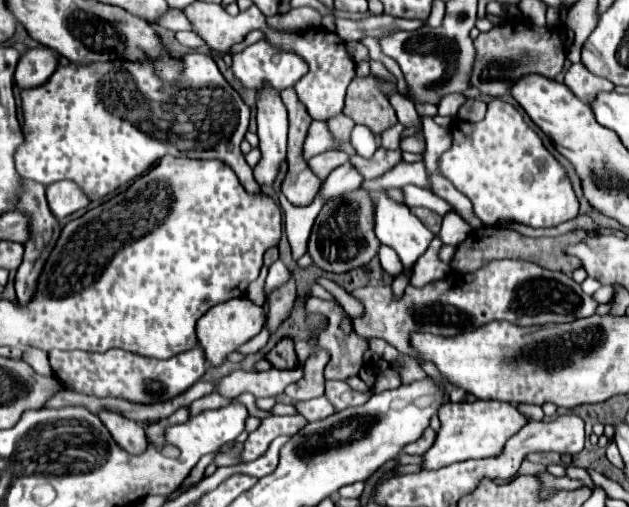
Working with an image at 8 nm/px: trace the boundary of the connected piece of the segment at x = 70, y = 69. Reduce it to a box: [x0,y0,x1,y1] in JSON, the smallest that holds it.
[16,52,260,200]

